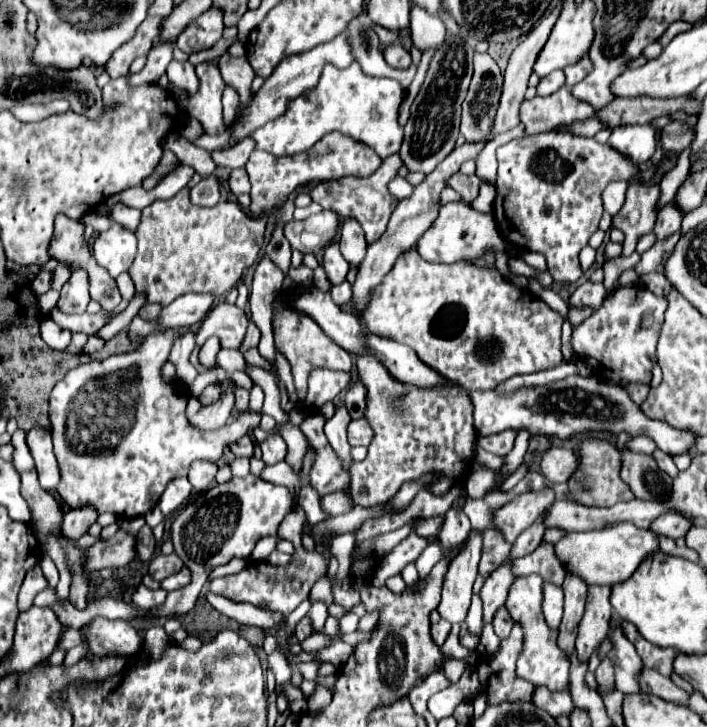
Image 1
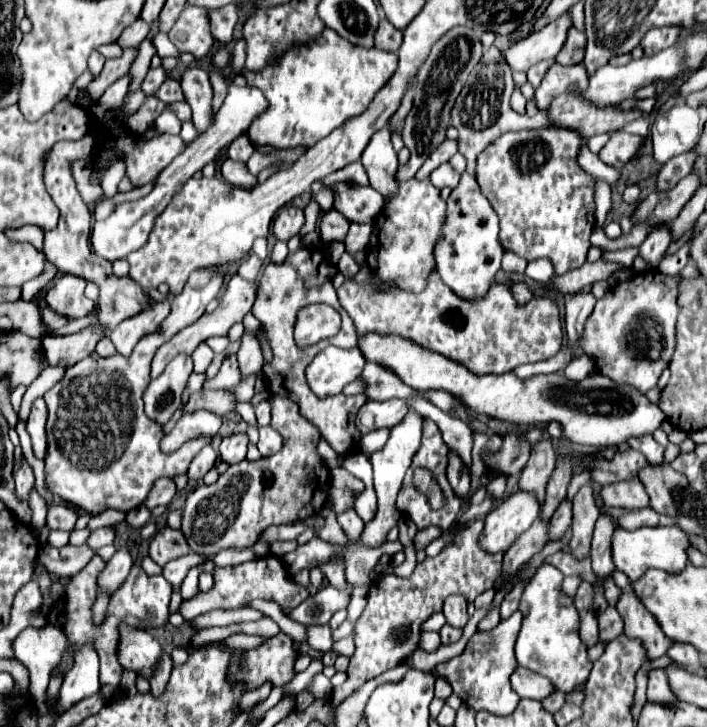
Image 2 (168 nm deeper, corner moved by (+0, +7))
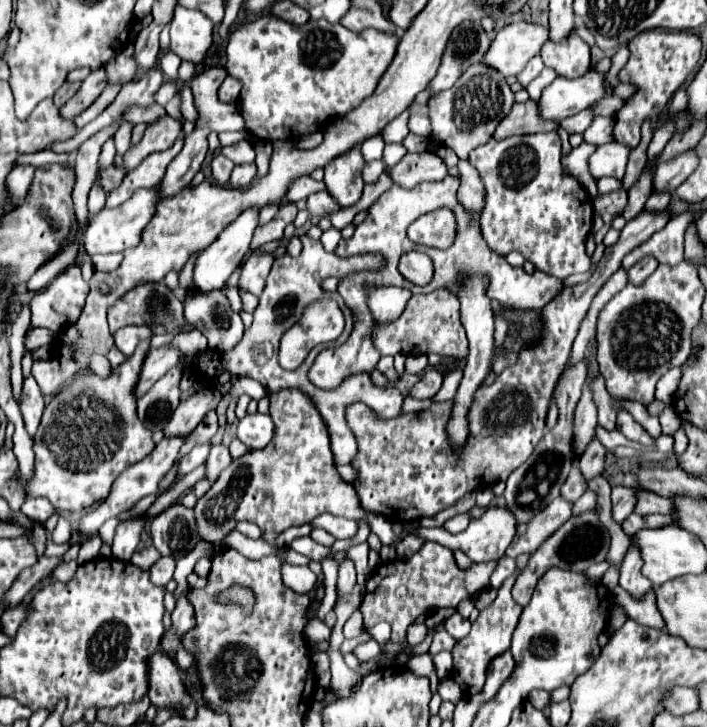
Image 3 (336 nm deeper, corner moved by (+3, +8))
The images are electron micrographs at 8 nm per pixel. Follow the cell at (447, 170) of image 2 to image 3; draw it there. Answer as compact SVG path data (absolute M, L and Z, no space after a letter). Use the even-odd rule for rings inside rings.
M434 152L406 154L398 164L384 168L384 174L390 180L406 190L412 190L426 180L442 180L448 174L446 164Z

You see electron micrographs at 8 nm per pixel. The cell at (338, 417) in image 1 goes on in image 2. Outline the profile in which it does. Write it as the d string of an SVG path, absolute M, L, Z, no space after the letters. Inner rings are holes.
M347 507L347 511L343 511L339 517L337 517L339 525L343 527L343 531L347 533L349 539L357 539L363 531L363 521L359 519L359 515L353 511L353 507Z

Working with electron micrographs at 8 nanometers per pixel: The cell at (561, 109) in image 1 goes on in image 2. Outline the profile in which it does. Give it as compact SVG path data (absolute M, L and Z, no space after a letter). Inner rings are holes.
M553 63L553 67L547 71L541 85L535 89L533 101L535 101L537 109L547 111L551 101L561 93L567 93L569 87L577 87L579 91L585 91L585 85L587 85L585 79L587 79L585 67L581 67L581 65L563 67L559 63Z

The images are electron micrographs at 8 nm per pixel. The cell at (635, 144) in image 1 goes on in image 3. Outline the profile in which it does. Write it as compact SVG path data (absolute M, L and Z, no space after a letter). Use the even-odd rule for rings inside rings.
M608 142L608 144L598 146L596 152L588 160L590 174L594 178L612 176L616 180L622 180L624 172L626 172L628 154L630 154L630 150L626 150L626 146L622 146L618 142Z

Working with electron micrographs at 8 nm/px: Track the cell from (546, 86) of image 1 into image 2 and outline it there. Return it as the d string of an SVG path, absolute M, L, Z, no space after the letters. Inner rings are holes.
M547 59L547 61L543 61L543 63L533 65L533 67L527 71L527 81L529 81L533 87L539 87L541 79L545 77L545 73L549 71L549 67L551 67L551 65L553 65L553 61L551 61L551 59Z

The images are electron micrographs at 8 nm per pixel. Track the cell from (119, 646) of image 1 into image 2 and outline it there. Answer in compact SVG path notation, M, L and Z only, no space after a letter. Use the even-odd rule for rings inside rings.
M125 623L119 625L117 659L119 659L121 667L133 669L133 671L149 677L151 669L159 661L161 653L163 653L163 649L151 633L147 633L145 629L139 629L139 627L125 625Z

